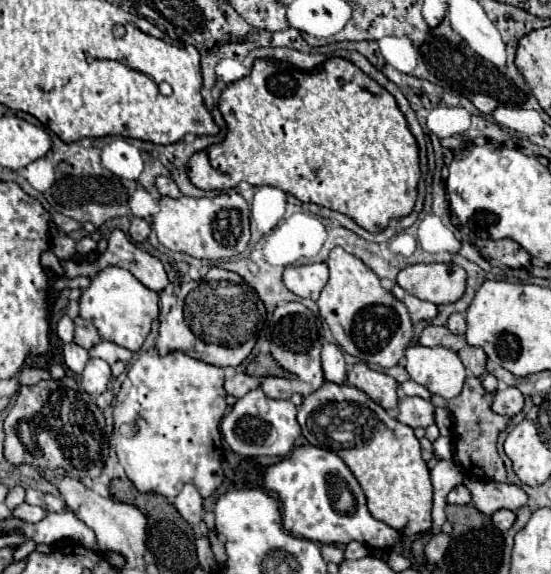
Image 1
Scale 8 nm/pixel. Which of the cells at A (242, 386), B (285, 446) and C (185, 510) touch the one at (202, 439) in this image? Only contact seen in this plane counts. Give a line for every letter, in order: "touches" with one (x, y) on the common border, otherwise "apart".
A: touches (223, 385)
B: touches (219, 425)
C: touches (183, 487)

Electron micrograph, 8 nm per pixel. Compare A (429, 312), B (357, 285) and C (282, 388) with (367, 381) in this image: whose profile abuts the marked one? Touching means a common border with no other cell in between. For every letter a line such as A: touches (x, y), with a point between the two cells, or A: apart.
A: apart
B: touches (371, 366)
C: apart

